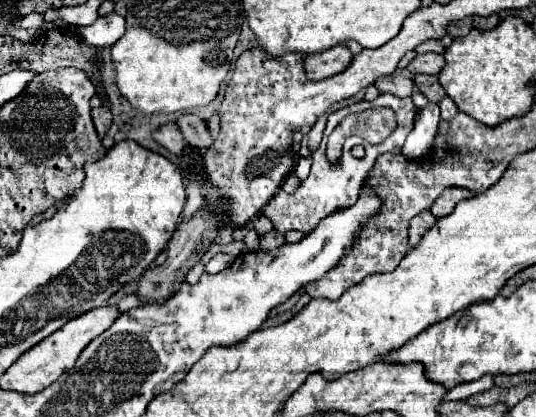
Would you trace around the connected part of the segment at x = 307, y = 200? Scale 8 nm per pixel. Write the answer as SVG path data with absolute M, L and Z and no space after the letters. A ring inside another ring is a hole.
M384 93L384 95L378 95L374 101L370 101L370 107L380 107L380 105L386 105L386 107L392 107L396 111L396 119L398 119L398 127L396 131L382 143L378 145L370 145L368 141L364 139L358 139L358 137L352 137L346 141L344 149L342 149L342 155L338 161L330 161L326 157L326 139L328 139L328 133L338 125L338 121L342 121L346 115L350 113L358 113L358 111L364 111L368 109L368 101L360 101L360 103L352 103L352 105L346 105L338 111L334 111L330 117L328 117L328 123L326 123L326 129L324 129L324 137L322 137L322 143L320 147L312 153L312 171L310 175L304 179L304 183L300 185L300 189L292 195L284 193L284 191L278 191L278 195L274 199L270 199L270 203L262 209L262 215L268 217L272 223L274 223L274 231L276 233L286 233L290 229L298 229L302 233L308 233L312 231L320 219L324 219L326 215L330 215L332 211L338 211L338 209L346 209L350 205L356 203L366 179L368 179L368 173L372 171L376 159L384 153L400 153L402 151L402 145L404 145L404 139L406 135L412 131L412 123L416 119L416 113L418 109L414 107L412 99L406 97L406 99L398 99L390 93ZM354 145L362 145L364 147L364 157L362 159L356 159L352 157L350 149Z

